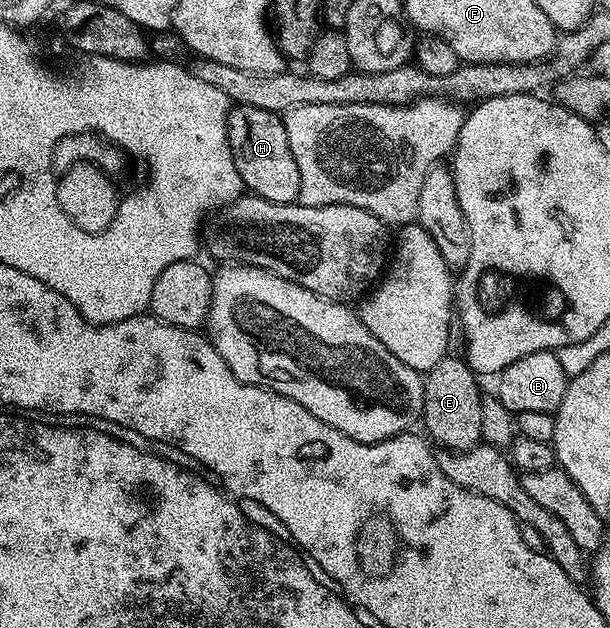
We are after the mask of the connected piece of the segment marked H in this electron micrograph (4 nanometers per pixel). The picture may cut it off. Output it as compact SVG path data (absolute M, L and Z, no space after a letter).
M234 105L226 120L228 143L236 171L240 171L243 186L253 196L263 197L277 205L292 205L298 200L300 171L296 159L292 159L292 147L288 147L286 122L272 111L260 111L260 107Z

